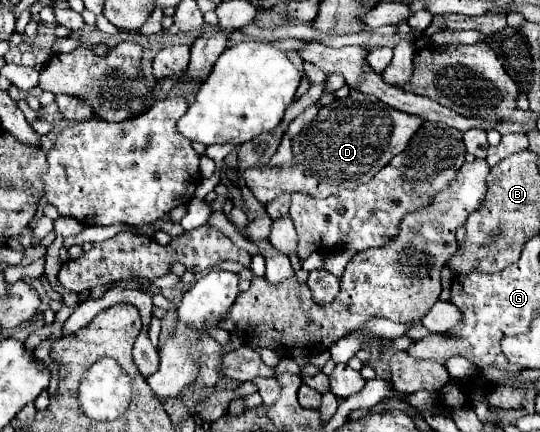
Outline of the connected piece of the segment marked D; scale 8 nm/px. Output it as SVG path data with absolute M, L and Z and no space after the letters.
M352 90L344 100L320 108L318 116L294 138L292 168L248 168L244 172L246 186L262 204L280 194L302 192L314 198L328 198L340 188L358 188L406 148L420 124L422 118L394 110L376 100L376 96Z

